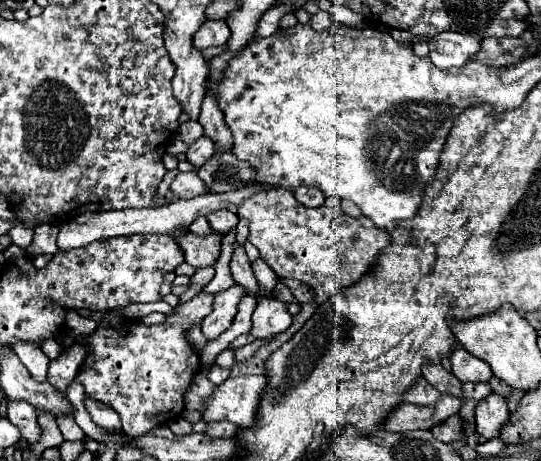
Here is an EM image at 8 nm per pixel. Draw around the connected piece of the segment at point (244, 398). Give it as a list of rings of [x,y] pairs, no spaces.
[[[230,376],[206,398],[206,404],[200,410],[202,420],[228,420],[242,428],[254,424],[266,380],[266,376]]]

